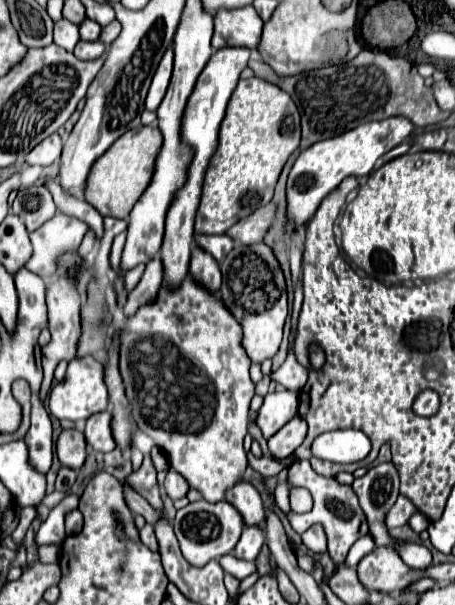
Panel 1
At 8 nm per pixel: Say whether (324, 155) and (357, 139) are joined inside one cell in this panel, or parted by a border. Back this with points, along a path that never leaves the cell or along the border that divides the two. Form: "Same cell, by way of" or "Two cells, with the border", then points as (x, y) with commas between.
Same cell, by way of (342, 147)

